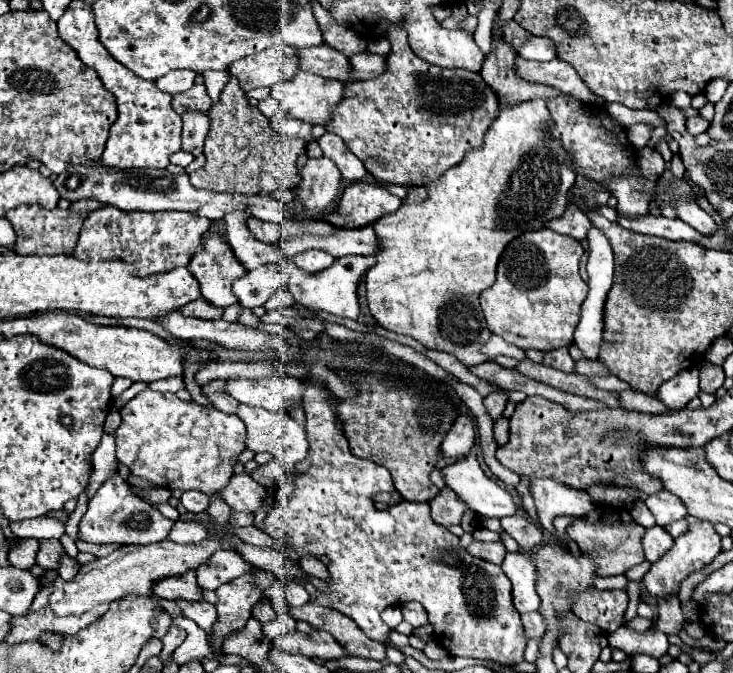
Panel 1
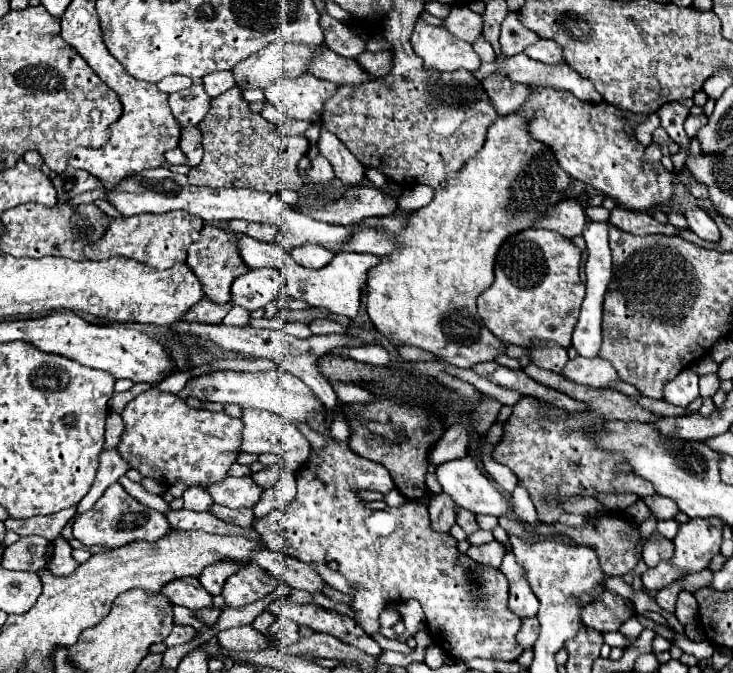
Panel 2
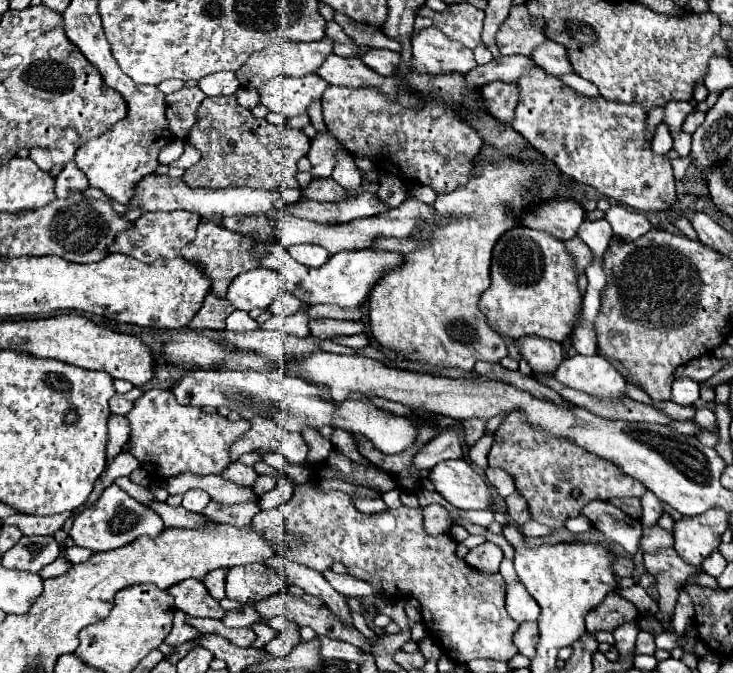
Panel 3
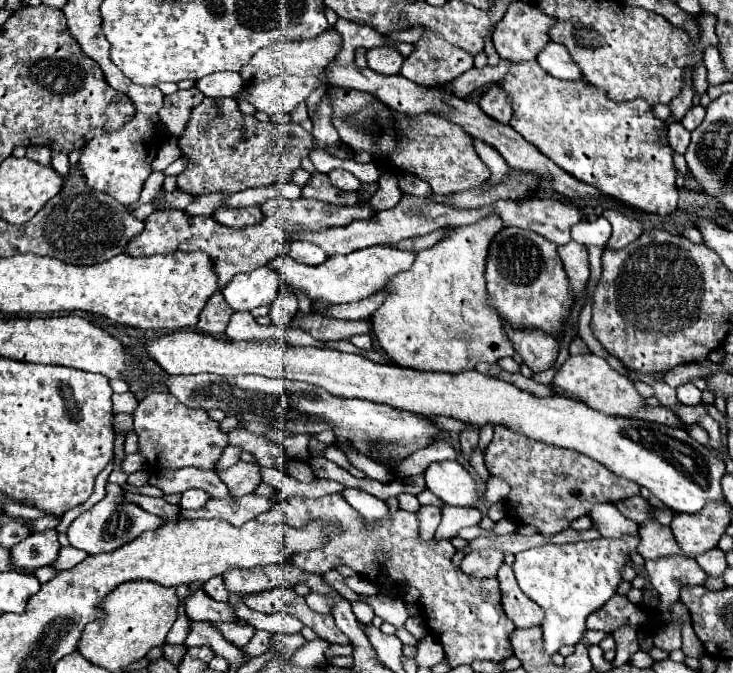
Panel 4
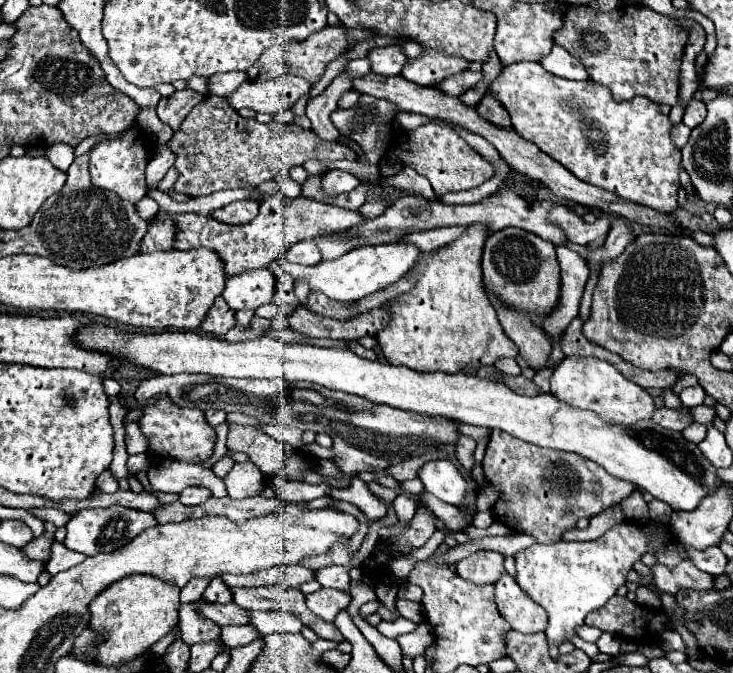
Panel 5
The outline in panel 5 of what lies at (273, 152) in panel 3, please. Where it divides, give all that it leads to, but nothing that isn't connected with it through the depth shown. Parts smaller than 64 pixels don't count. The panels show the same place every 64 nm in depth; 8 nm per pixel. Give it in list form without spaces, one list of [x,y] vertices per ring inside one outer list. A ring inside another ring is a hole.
[[[206,96],[196,104],[168,146],[178,156],[174,166],[180,176],[174,188],[192,198],[226,188],[256,188],[278,174],[290,174],[294,166],[302,166],[310,158],[356,160],[356,152],[346,144],[324,142],[312,130],[304,130],[298,124],[278,124],[274,120],[260,124],[254,118],[242,118],[220,96]]]

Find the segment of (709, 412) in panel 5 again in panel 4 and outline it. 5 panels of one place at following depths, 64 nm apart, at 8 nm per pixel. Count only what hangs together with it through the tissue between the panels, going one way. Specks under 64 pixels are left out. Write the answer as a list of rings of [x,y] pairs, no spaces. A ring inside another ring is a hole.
[[[674,404],[674,406],[670,406],[670,410],[672,410],[686,426],[696,424],[698,418],[700,418],[702,414],[706,414],[706,410],[704,410],[702,404],[698,404],[698,406],[682,406],[682,404]]]

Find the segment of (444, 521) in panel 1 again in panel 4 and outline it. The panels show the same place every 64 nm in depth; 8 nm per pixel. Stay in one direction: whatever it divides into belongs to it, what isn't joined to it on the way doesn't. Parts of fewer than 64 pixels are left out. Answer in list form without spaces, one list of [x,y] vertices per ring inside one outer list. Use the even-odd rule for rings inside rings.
[[[422,506],[418,510],[418,518],[420,518],[420,538],[432,540],[434,532],[442,520],[442,510],[438,506]]]

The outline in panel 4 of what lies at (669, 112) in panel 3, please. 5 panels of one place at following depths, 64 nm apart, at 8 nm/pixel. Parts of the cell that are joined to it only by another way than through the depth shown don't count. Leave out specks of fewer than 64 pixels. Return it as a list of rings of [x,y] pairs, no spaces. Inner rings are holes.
[[[688,78],[686,80],[688,84],[686,84],[686,88],[684,88],[684,92],[676,98],[676,100],[672,100],[670,102],[670,110],[672,110],[672,118],[676,120],[676,122],[680,122],[682,118],[684,118],[684,114],[694,106],[692,104],[692,100],[694,100],[694,90],[692,90],[692,78]]]

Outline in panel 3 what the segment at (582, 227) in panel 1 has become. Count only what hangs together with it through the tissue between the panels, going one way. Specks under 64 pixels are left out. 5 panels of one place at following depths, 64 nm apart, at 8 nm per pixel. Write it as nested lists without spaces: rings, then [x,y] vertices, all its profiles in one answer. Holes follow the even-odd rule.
[[[550,200],[526,214],[522,214],[522,224],[534,230],[544,230],[560,240],[576,236],[576,228],[584,222],[584,210],[574,200]]]

